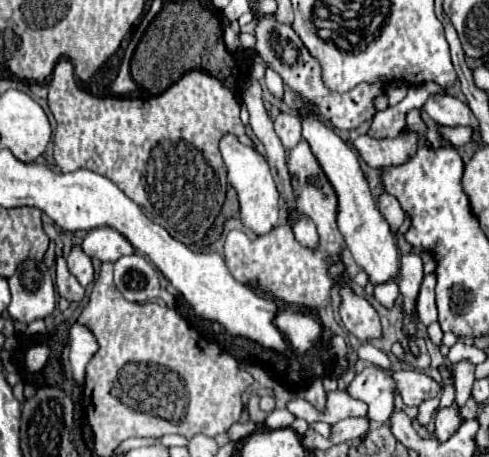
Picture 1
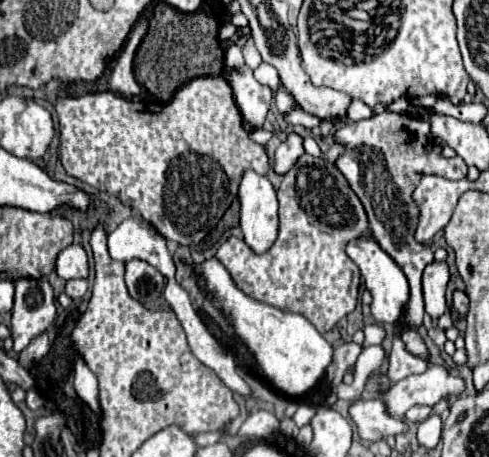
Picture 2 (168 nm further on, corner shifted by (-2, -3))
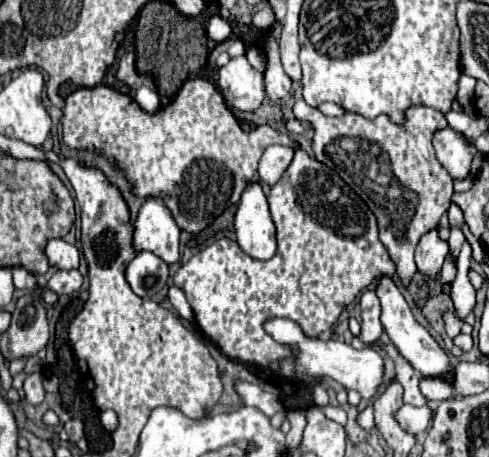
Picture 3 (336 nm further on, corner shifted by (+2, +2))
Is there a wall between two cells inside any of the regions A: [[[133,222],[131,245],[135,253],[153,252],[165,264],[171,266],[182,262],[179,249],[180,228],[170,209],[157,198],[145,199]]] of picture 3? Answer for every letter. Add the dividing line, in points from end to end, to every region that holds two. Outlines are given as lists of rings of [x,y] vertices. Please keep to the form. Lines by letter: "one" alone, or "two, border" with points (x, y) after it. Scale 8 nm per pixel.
A: one

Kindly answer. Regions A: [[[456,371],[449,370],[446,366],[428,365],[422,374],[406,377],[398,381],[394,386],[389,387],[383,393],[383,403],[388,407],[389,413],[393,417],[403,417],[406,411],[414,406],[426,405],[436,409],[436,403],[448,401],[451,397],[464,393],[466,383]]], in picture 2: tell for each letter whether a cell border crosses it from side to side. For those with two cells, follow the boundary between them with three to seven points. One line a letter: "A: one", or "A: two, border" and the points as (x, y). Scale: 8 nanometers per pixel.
A: one

